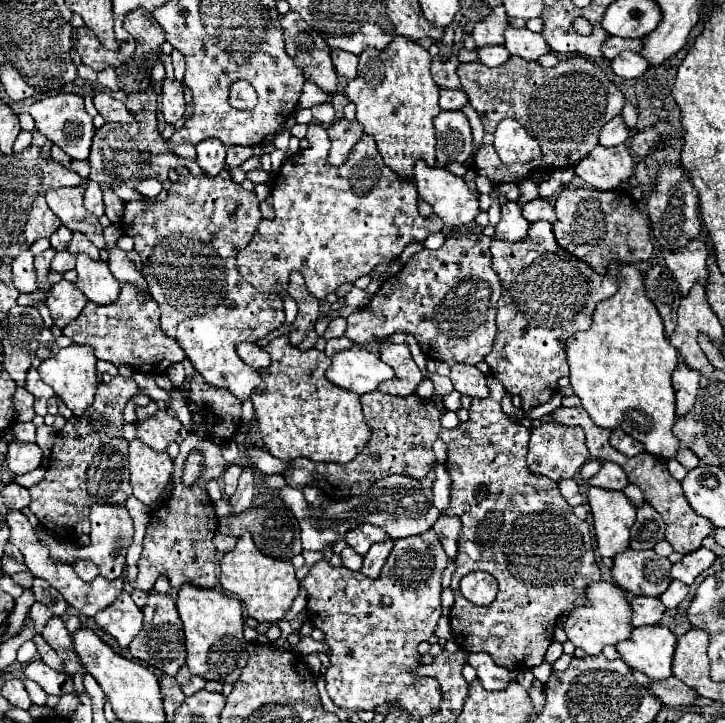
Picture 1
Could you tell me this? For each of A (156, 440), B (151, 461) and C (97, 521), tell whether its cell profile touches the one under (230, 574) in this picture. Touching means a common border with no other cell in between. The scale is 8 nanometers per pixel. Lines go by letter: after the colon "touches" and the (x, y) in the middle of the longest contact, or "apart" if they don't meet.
A: apart
B: apart
C: apart

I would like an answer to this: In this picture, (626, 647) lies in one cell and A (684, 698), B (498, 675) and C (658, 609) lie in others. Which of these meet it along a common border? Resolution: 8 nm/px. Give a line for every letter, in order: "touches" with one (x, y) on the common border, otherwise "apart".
A: touches (662, 679)
B: apart
C: touches (646, 625)

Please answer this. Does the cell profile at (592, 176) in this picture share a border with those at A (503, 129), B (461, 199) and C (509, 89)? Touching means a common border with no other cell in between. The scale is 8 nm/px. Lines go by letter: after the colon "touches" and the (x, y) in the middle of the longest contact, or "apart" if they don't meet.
A: apart
B: apart
C: touches (586, 156)

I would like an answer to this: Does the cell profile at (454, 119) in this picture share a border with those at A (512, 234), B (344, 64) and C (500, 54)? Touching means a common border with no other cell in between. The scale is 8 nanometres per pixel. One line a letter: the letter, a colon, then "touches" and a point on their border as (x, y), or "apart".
A: apart
B: apart
C: apart

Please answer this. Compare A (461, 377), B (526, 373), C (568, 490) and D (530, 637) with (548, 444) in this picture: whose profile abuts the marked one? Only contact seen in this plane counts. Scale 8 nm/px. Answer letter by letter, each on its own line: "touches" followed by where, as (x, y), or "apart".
A: apart
B: apart
C: touches (565, 478)
D: touches (527, 463)

